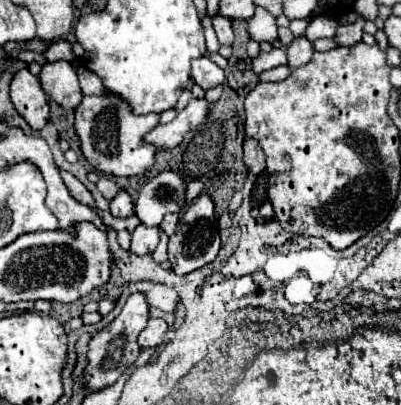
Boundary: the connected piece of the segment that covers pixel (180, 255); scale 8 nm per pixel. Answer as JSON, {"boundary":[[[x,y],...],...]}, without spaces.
{"boundary":[[[200,193],[200,197],[184,211],[174,235],[168,239],[168,261],[176,275],[186,275],[194,269],[212,263],[218,255],[218,249],[220,249],[220,229],[214,215],[214,203],[206,193]]]}

